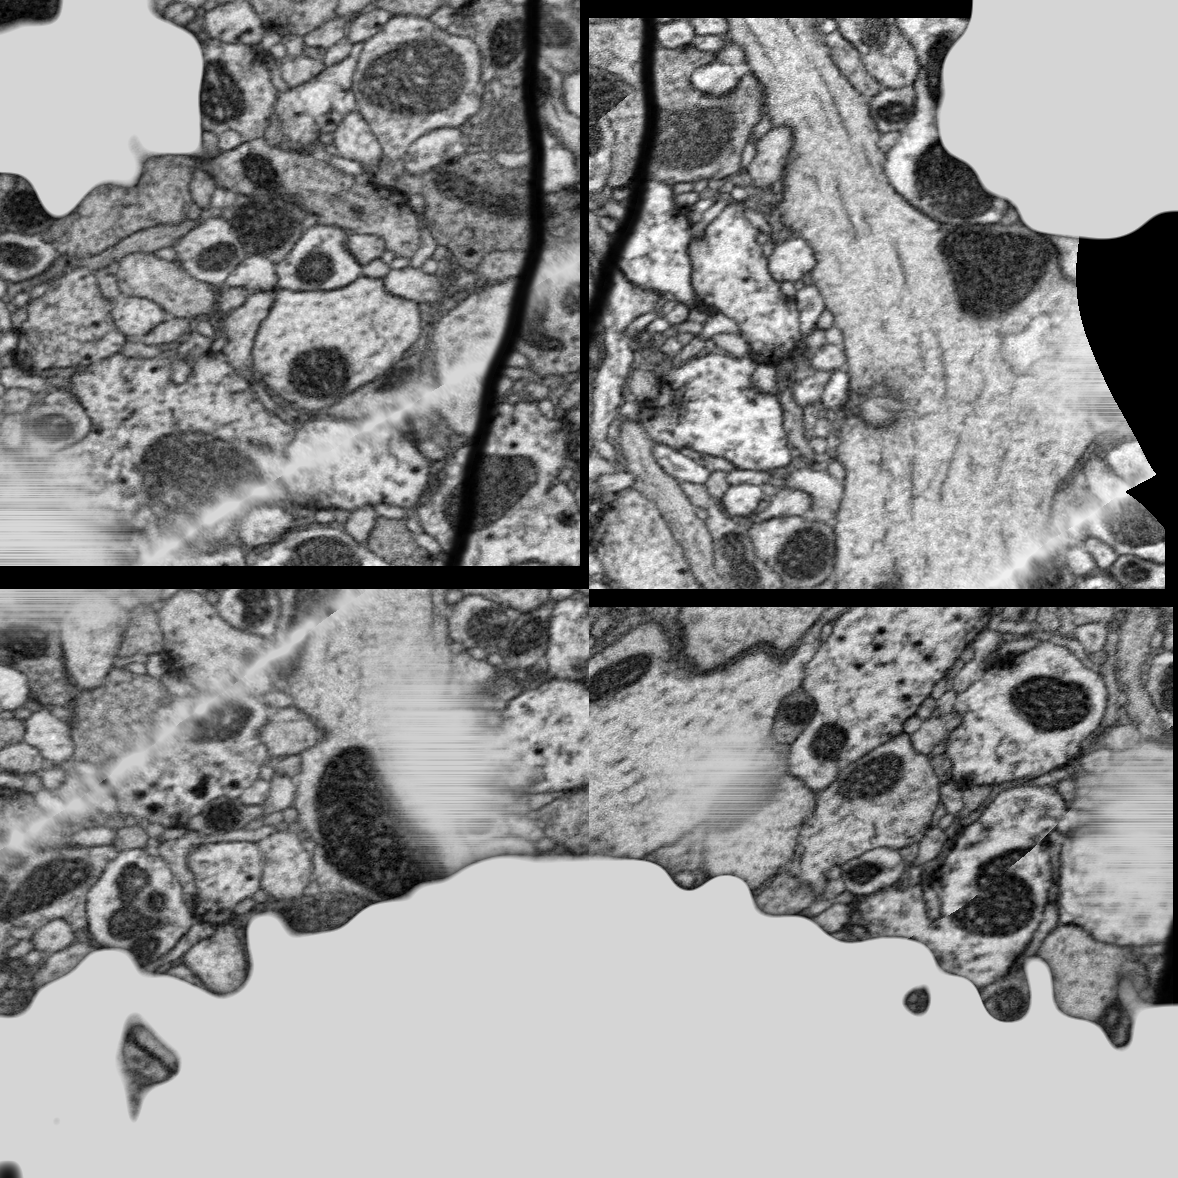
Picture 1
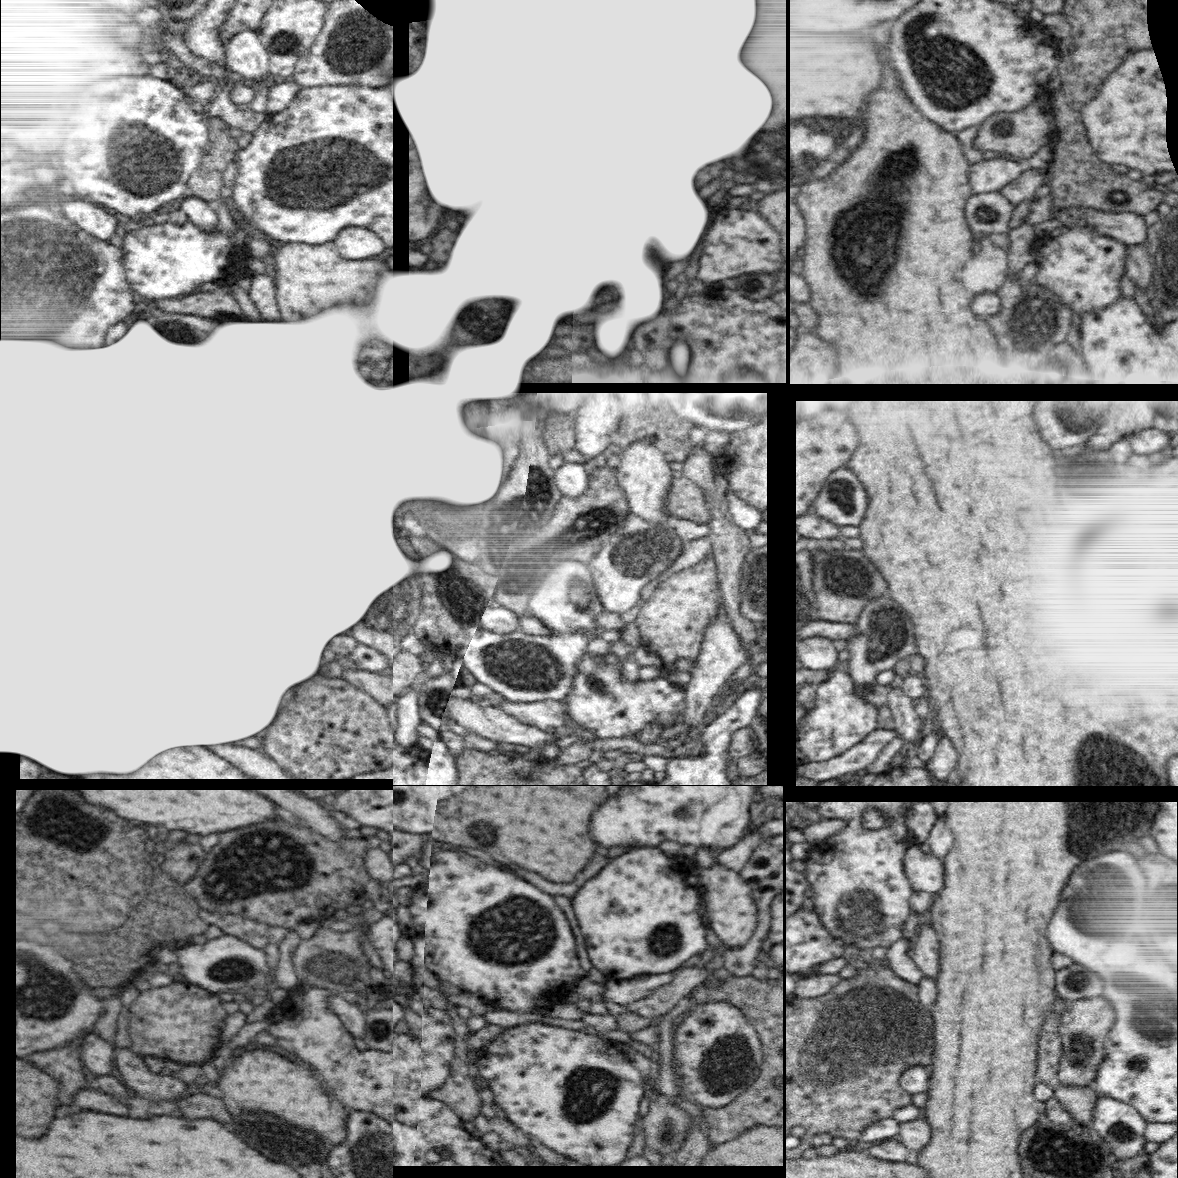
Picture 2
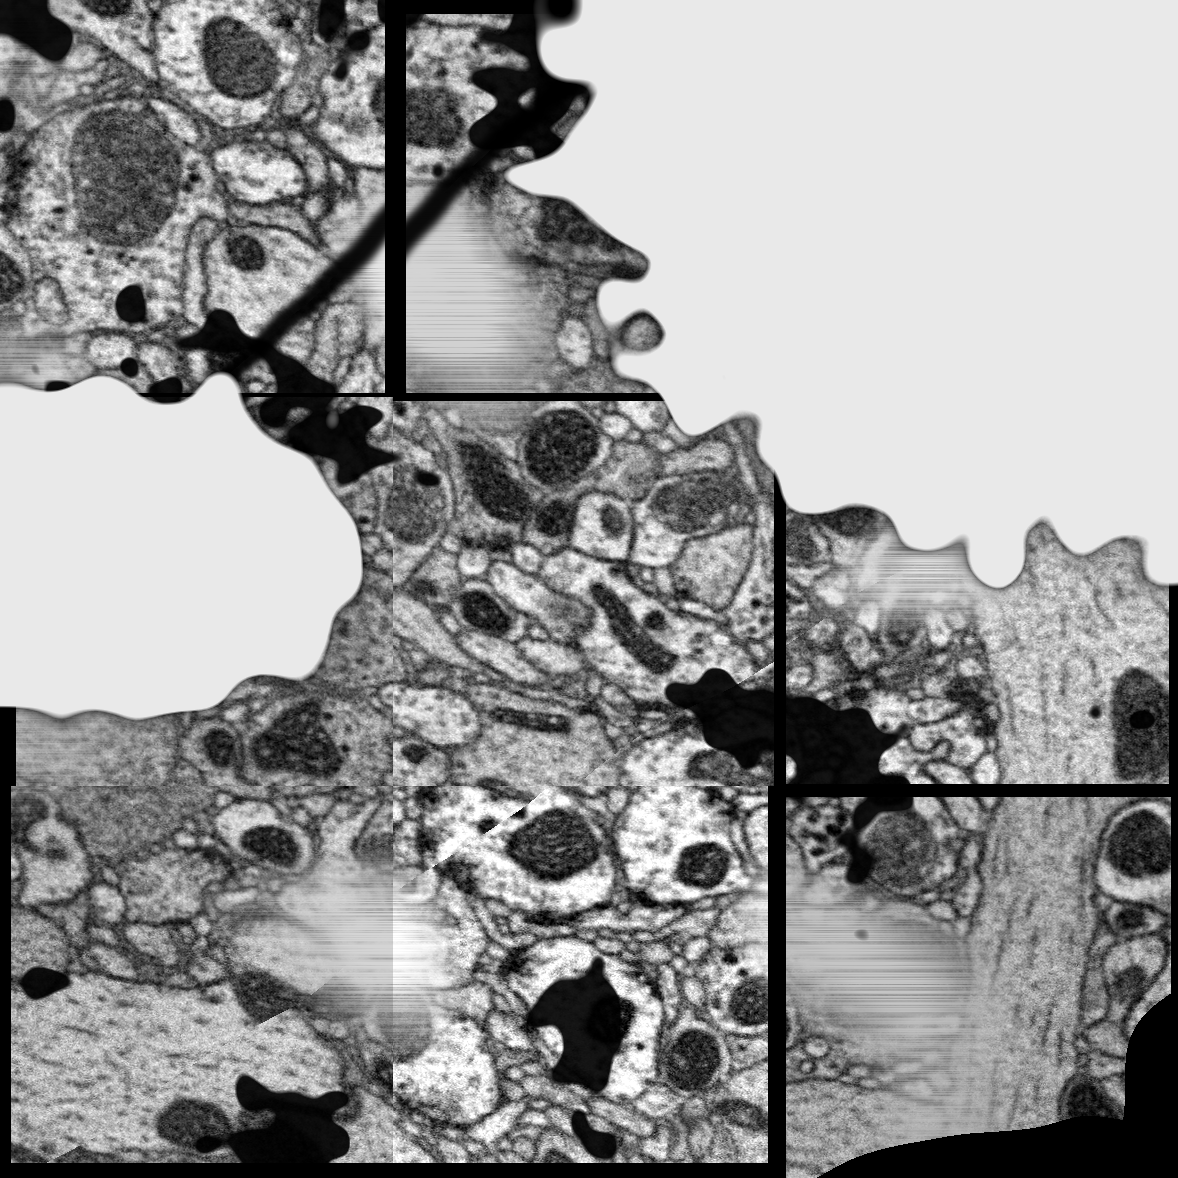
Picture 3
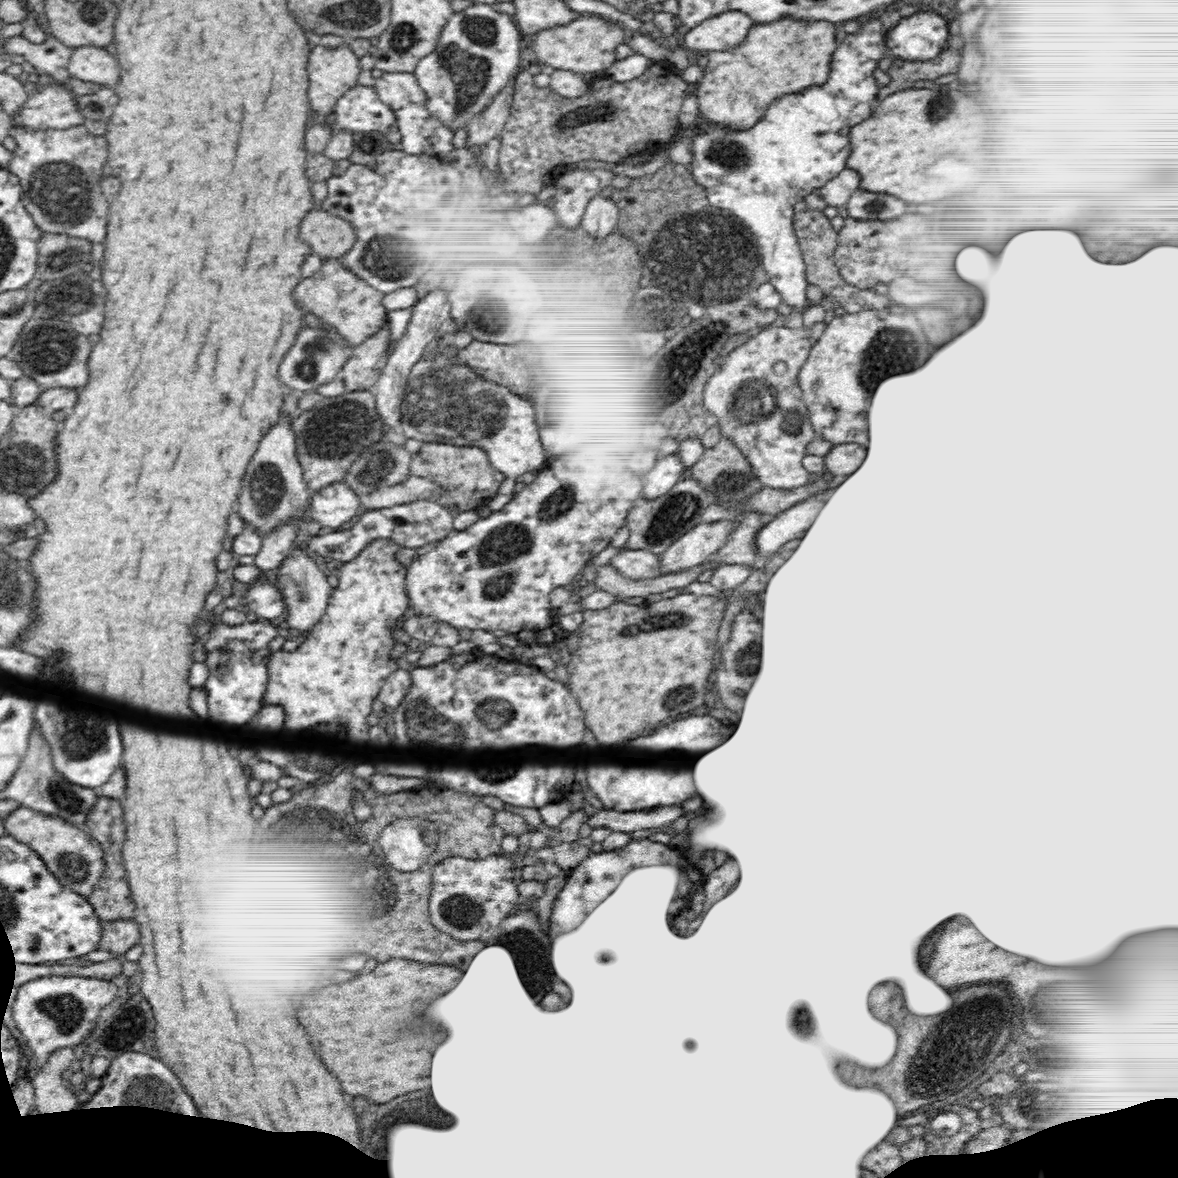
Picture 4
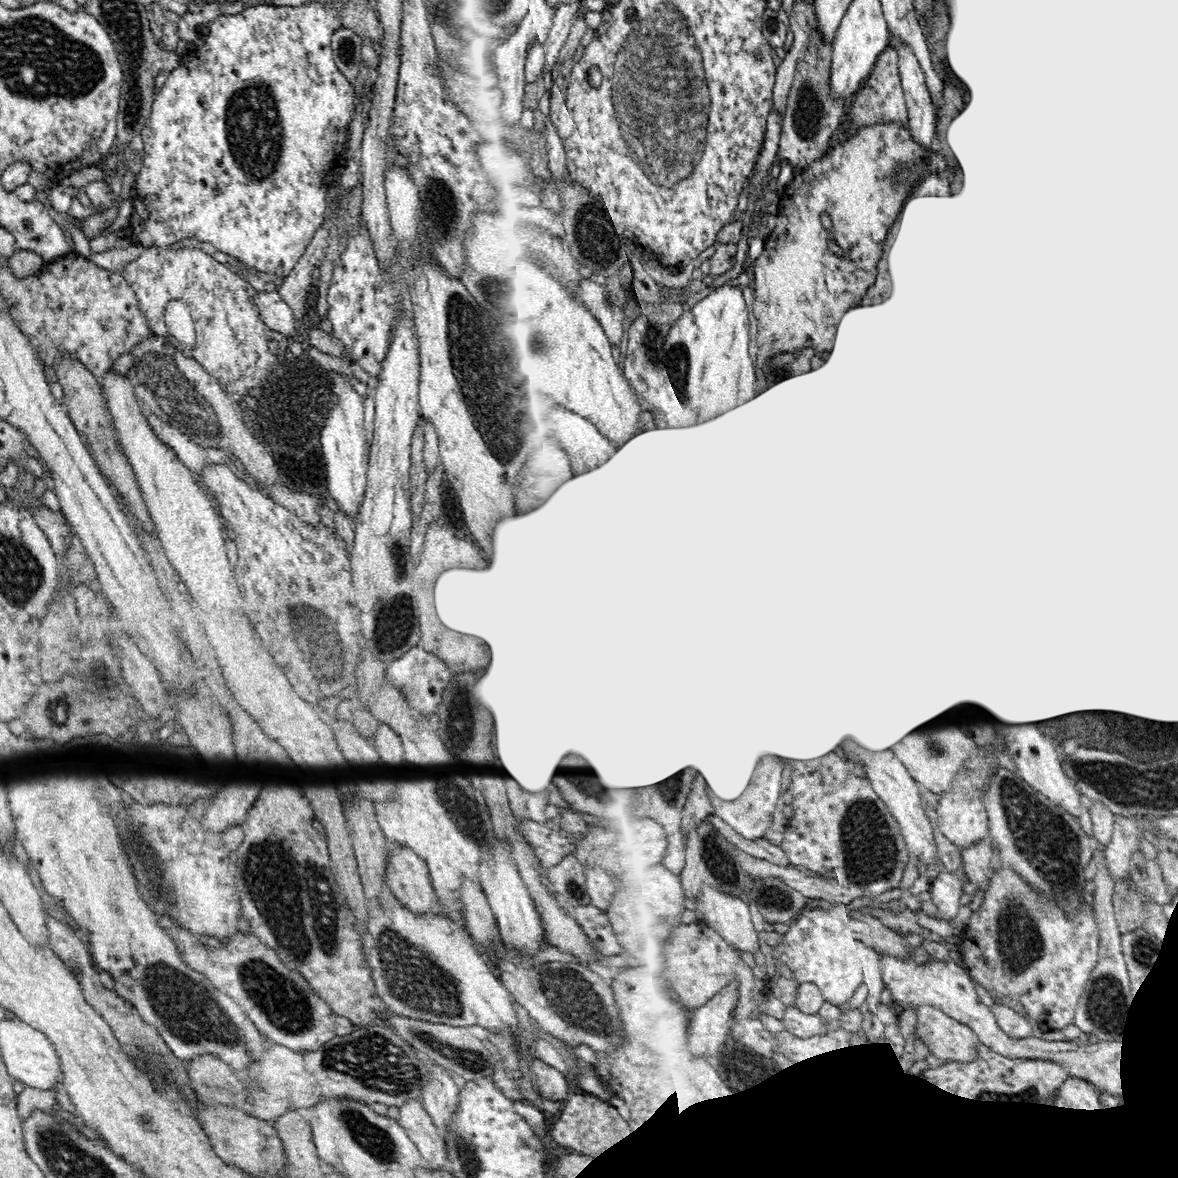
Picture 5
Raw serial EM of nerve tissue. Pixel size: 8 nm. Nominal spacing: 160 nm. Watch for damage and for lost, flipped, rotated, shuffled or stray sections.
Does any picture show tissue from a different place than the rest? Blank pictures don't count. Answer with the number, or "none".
5

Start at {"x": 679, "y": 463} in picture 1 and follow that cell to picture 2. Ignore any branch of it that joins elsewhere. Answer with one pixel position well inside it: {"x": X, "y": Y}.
{"x": 705, "y": 804}

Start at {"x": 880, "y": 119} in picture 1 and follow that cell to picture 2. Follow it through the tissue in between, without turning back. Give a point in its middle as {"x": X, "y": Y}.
{"x": 1074, "y": 983}

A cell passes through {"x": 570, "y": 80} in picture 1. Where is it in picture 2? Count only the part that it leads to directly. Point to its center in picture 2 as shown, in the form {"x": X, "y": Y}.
{"x": 571, "y": 481}

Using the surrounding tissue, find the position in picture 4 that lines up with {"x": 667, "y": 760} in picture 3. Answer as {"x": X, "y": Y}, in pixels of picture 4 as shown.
{"x": 535, "y": 695}

